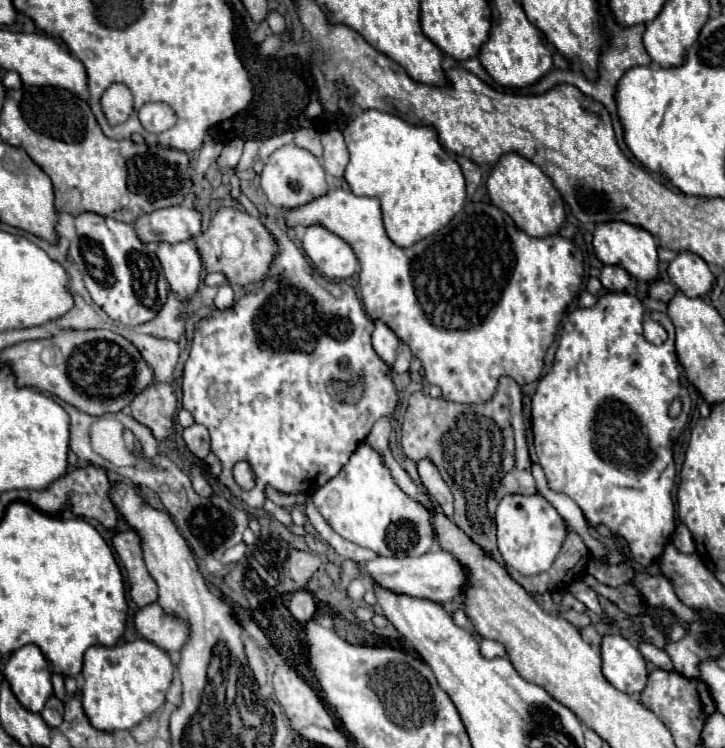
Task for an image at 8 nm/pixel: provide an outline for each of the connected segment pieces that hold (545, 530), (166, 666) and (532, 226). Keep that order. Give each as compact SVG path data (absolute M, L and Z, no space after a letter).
M540 493L534 497L506 495L500 501L494 519L498 527L498 549L506 565L522 575L536 575L550 569L566 537L566 527L558 511Z
M136 639L114 647L90 647L84 653L84 687L82 707L88 721L100 731L128 731L140 721L148 719L160 705L164 705L166 689L170 687L174 665L168 653L152 641Z
M518 153L502 155L500 161L492 167L492 173L488 177L488 193L492 203L504 209L530 237L548 237L564 227L566 211L562 195L538 165L520 157Z

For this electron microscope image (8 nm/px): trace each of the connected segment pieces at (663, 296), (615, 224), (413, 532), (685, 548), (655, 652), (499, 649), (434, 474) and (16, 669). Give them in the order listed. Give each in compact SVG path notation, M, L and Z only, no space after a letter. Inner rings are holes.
M660 279L652 281L650 287L648 287L648 295L650 295L652 299L664 301L664 303L668 303L668 301L672 299L672 293L676 293L676 285L666 283L666 281L660 281Z
M608 221L608 223L596 223L594 237L592 237L594 251L598 259L604 265L620 265L624 267L632 277L640 281L652 281L658 277L658 251L654 237L638 225L630 225L624 221Z
M366 441L358 445L344 469L322 485L314 495L314 505L328 525L344 539L368 547L384 557L424 555L432 549L436 535L430 521L430 511L406 495L392 479L384 459Z
M678 525L670 541L672 541L672 545L678 551L682 551L682 553L694 553L694 541L692 541L692 535L690 535L690 531L688 531L686 525Z
M642 641L642 643L640 643L640 653L642 653L648 661L652 661L656 667L660 667L660 669L664 669L664 671L674 671L672 659L668 657L668 653L666 653L666 651L656 649L654 645L650 645L650 643Z
M482 639L482 643L480 643L480 651L482 651L482 655L484 655L486 659L506 657L504 647L502 647L500 643L496 643L496 641L490 641L490 639Z
M420 459L418 473L420 473L420 479L422 479L426 491L430 493L430 497L442 507L442 513L446 517L452 517L452 513L454 513L452 493L450 493L450 487L446 485L446 481L440 477L438 467L430 459Z
M24 645L14 651L6 663L4 675L18 701L32 713L40 713L52 695L50 665L36 645Z

